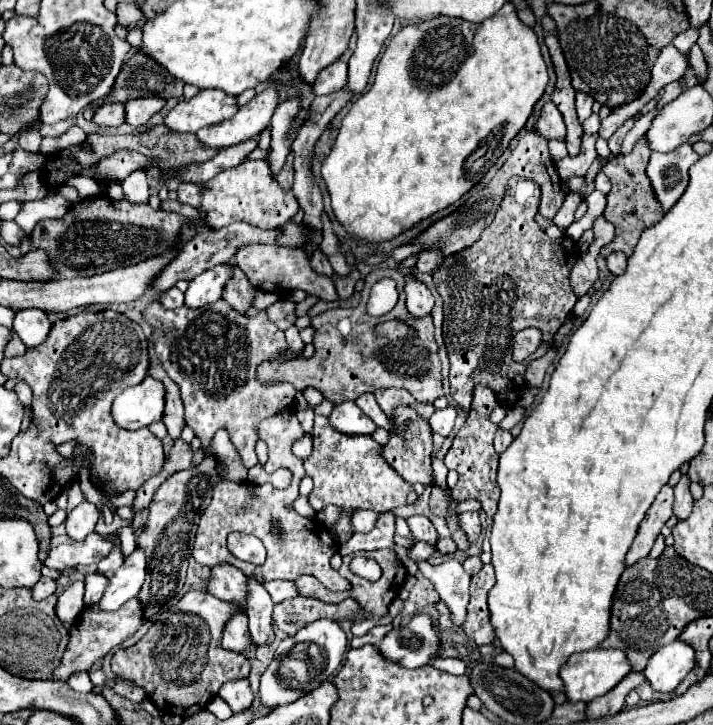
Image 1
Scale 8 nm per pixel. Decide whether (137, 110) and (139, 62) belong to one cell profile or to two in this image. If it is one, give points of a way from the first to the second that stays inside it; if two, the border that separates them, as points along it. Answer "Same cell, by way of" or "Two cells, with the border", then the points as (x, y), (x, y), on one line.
Two cells, with the border (124, 105), (128, 104), (130, 101), (133, 101), (134, 99), (146, 97), (159, 97), (164, 98), (166, 101)

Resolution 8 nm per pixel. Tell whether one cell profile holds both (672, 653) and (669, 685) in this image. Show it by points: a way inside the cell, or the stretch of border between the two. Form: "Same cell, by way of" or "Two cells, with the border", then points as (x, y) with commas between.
Same cell, by way of (664, 668)

